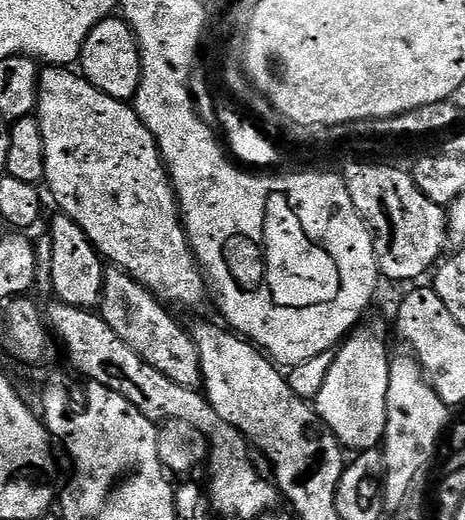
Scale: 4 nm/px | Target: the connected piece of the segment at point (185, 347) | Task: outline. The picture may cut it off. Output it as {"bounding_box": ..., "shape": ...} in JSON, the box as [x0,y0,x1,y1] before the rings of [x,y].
{"bounding_box":[97,267,201,389],"shape":[[[108,267],[103,273],[103,285],[99,295],[97,311],[104,322],[153,370],[161,370],[165,378],[173,378],[186,388],[198,389],[201,384],[199,374],[199,355],[190,331],[182,328],[173,317],[167,313],[168,305],[160,301],[158,296],[150,292],[141,282],[137,282],[123,268]]]}

